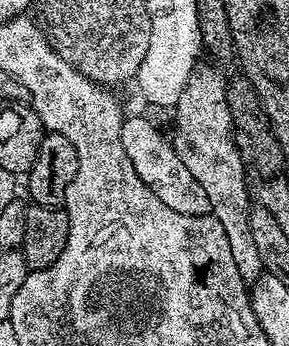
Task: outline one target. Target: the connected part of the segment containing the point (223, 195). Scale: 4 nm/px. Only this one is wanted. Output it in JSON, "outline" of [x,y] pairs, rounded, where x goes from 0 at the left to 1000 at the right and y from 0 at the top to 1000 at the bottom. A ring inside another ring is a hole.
{"outline":[[[685,188],[668,217],[647,231],[633,266],[606,309],[612,327],[612,376],[626,384],[623,419],[654,436],[626,445],[633,474],[661,486],[661,509],[702,532],[702,555],[716,555],[716,578],[737,627],[772,647],[772,671],[785,671],[785,705],[799,714],[799,743],[813,751],[813,775],[827,775],[827,798],[851,809],[900,806],[910,772],[896,751],[896,717],[882,717],[882,694],[869,694],[869,636],[862,610],[862,538],[848,529],[855,483],[806,413],[806,350],[785,289],[785,237],[737,191]]]}

